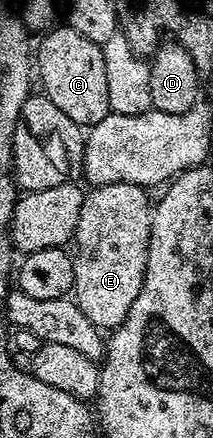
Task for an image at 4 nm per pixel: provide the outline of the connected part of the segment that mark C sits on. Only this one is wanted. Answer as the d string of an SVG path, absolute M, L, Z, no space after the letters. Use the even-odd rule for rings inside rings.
M67 23L57 24L55 27L47 30L40 41L40 50L34 53L34 69L40 72L40 85L45 97L54 103L54 107L59 107L74 123L81 127L89 127L99 123L110 112L110 90L106 87L106 59L104 50L99 45L90 43L90 39L78 35Z

